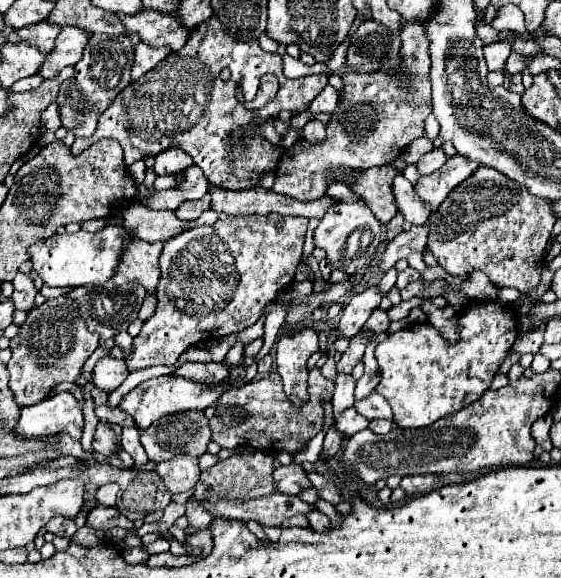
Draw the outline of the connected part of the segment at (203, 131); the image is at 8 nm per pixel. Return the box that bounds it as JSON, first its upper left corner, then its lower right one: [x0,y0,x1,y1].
[71,18,327,190]

